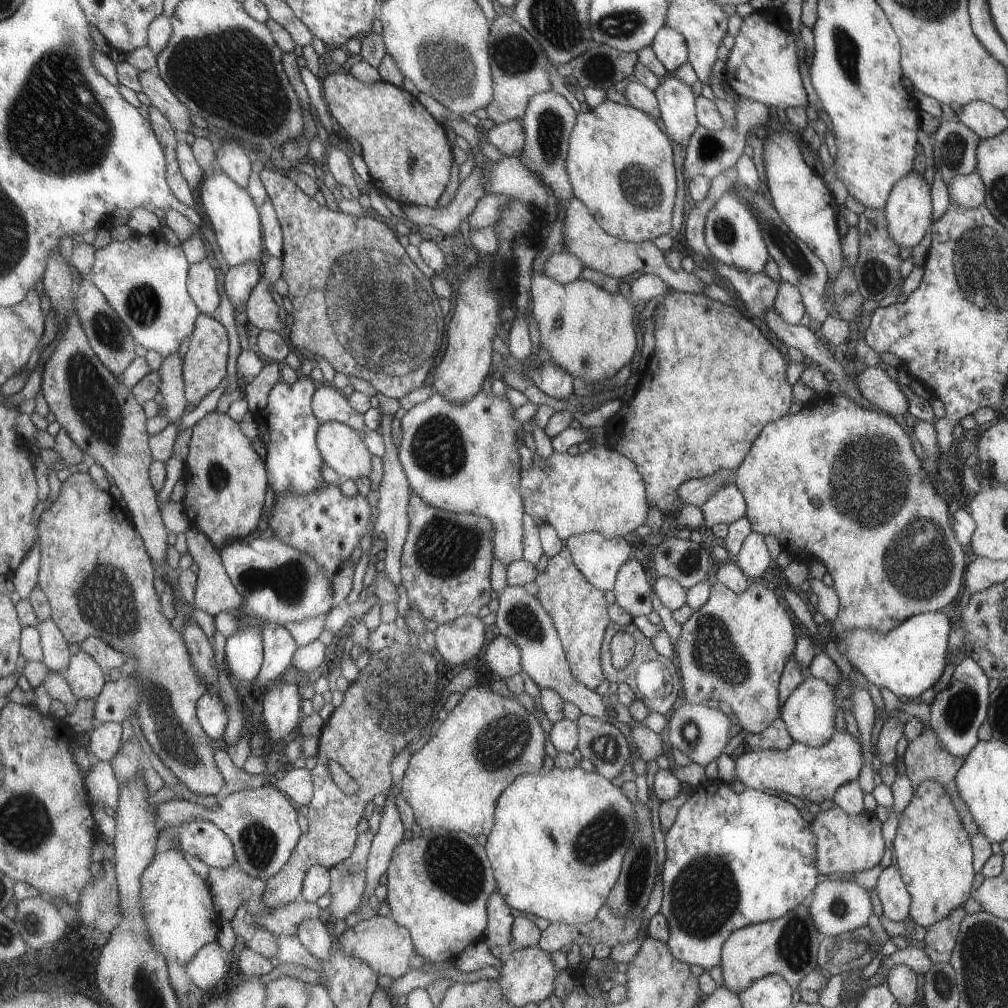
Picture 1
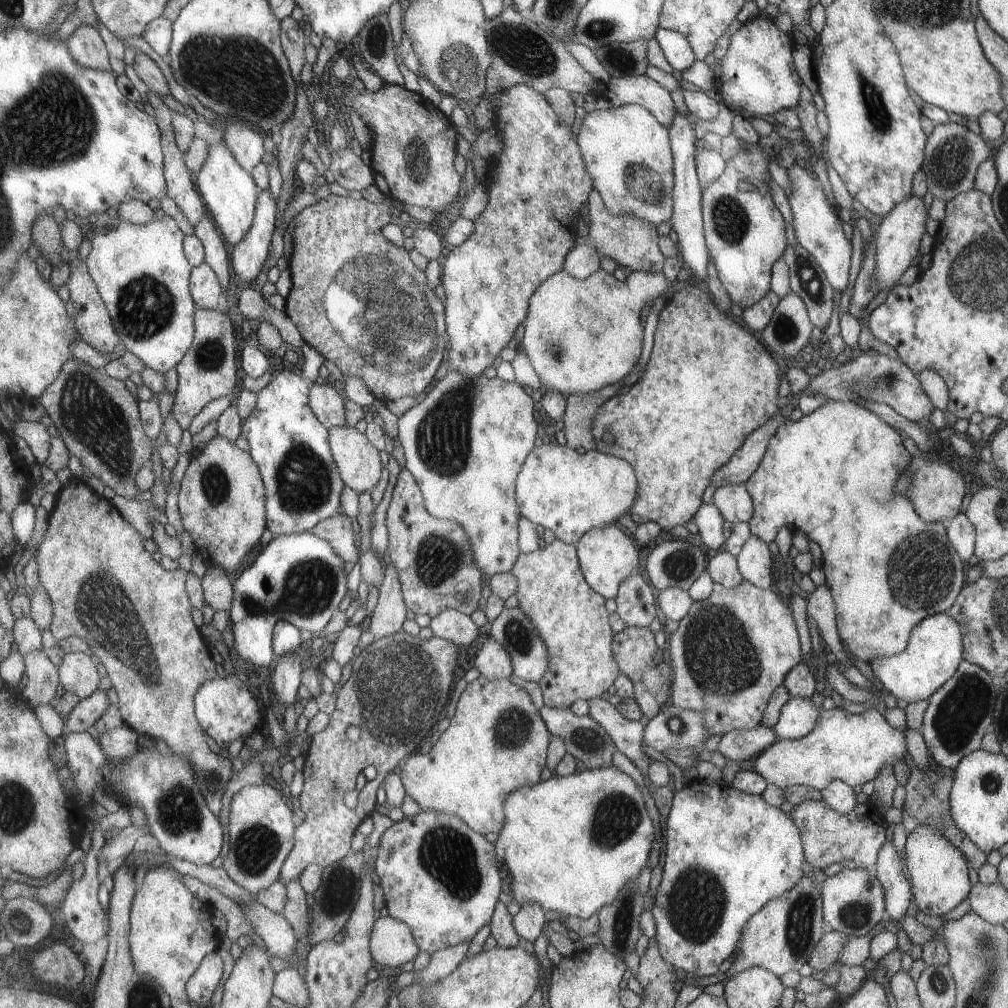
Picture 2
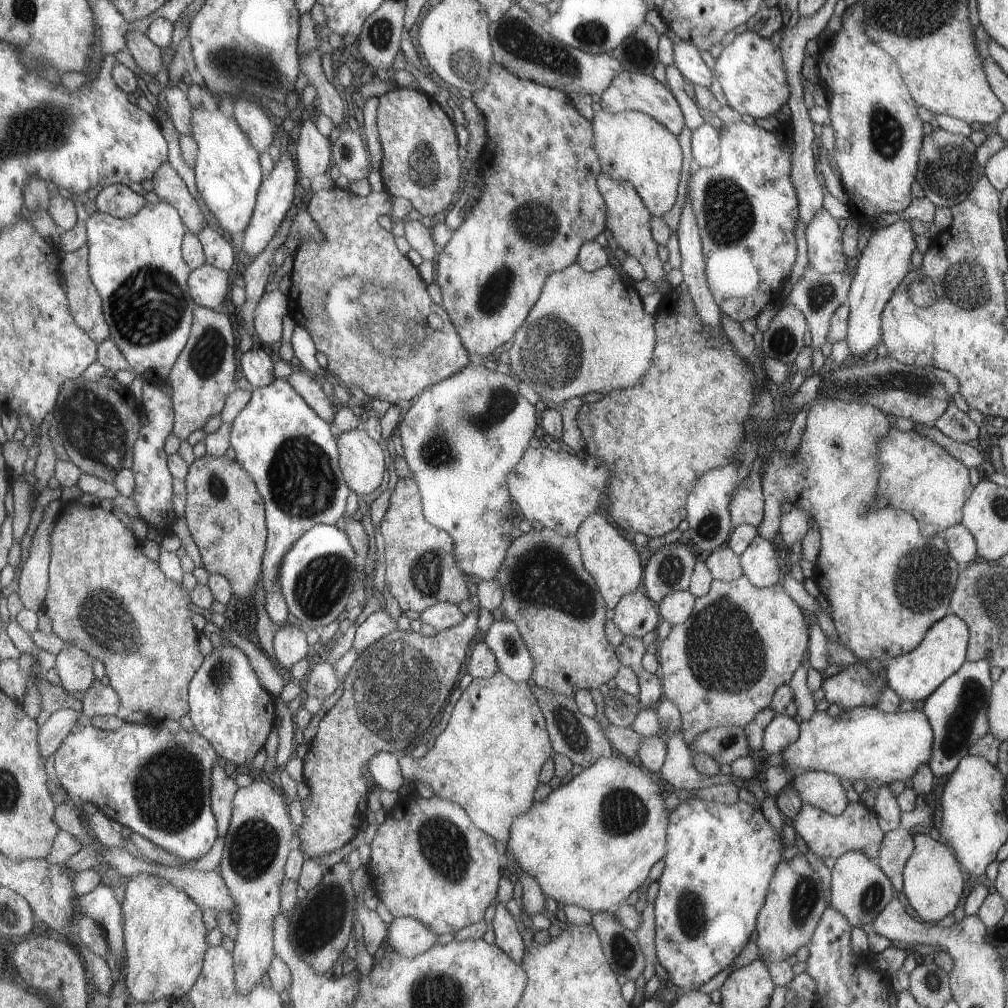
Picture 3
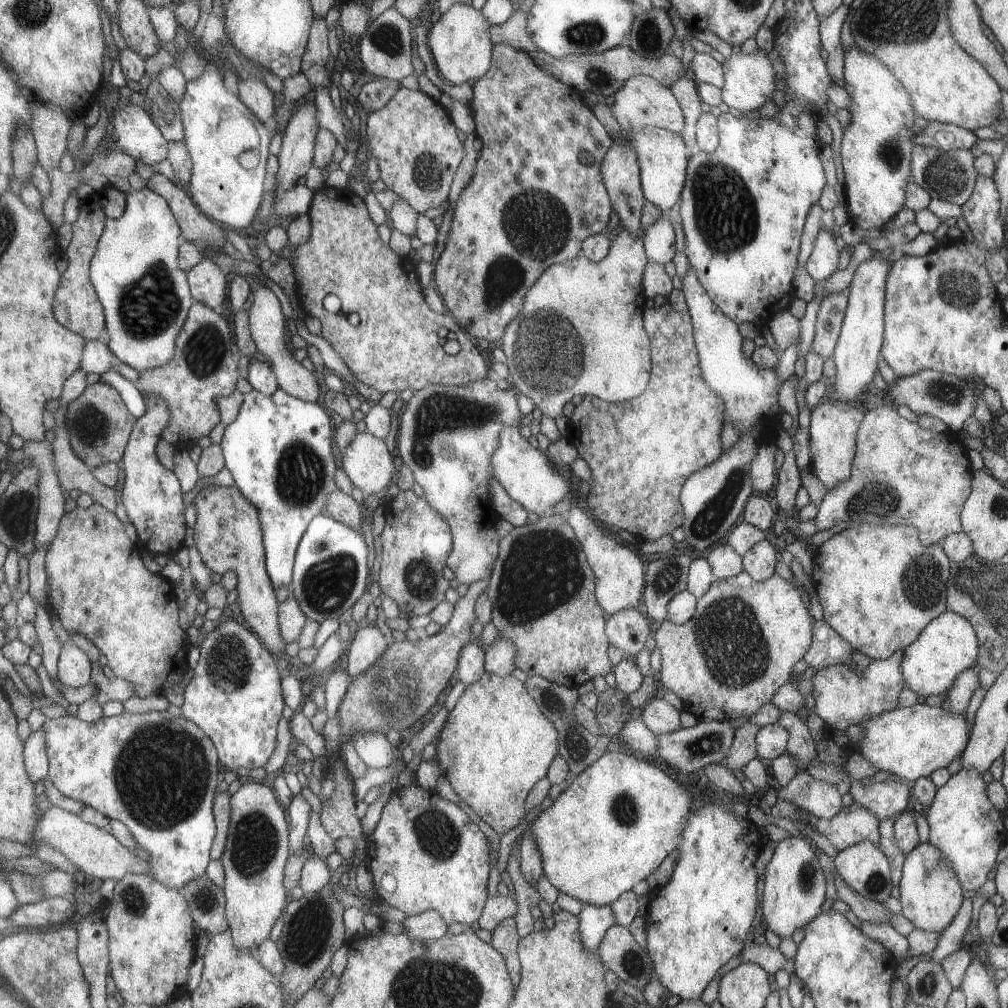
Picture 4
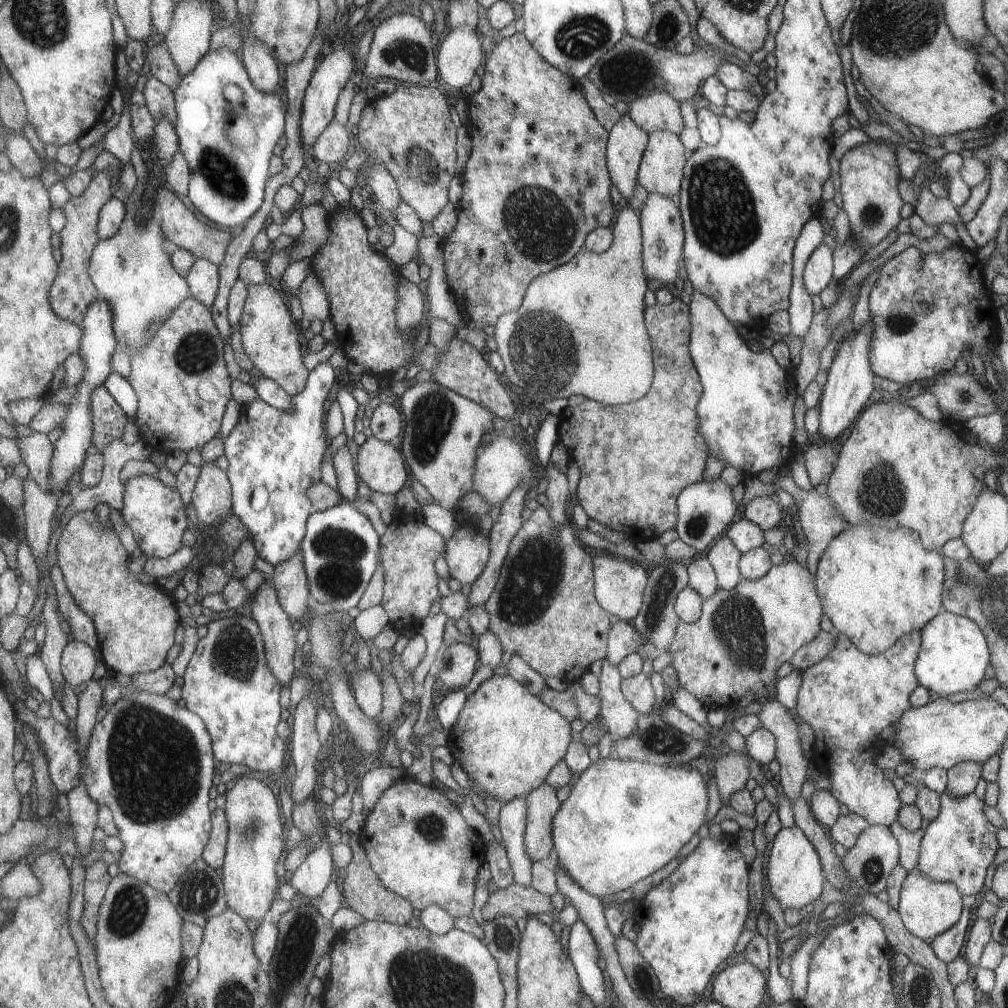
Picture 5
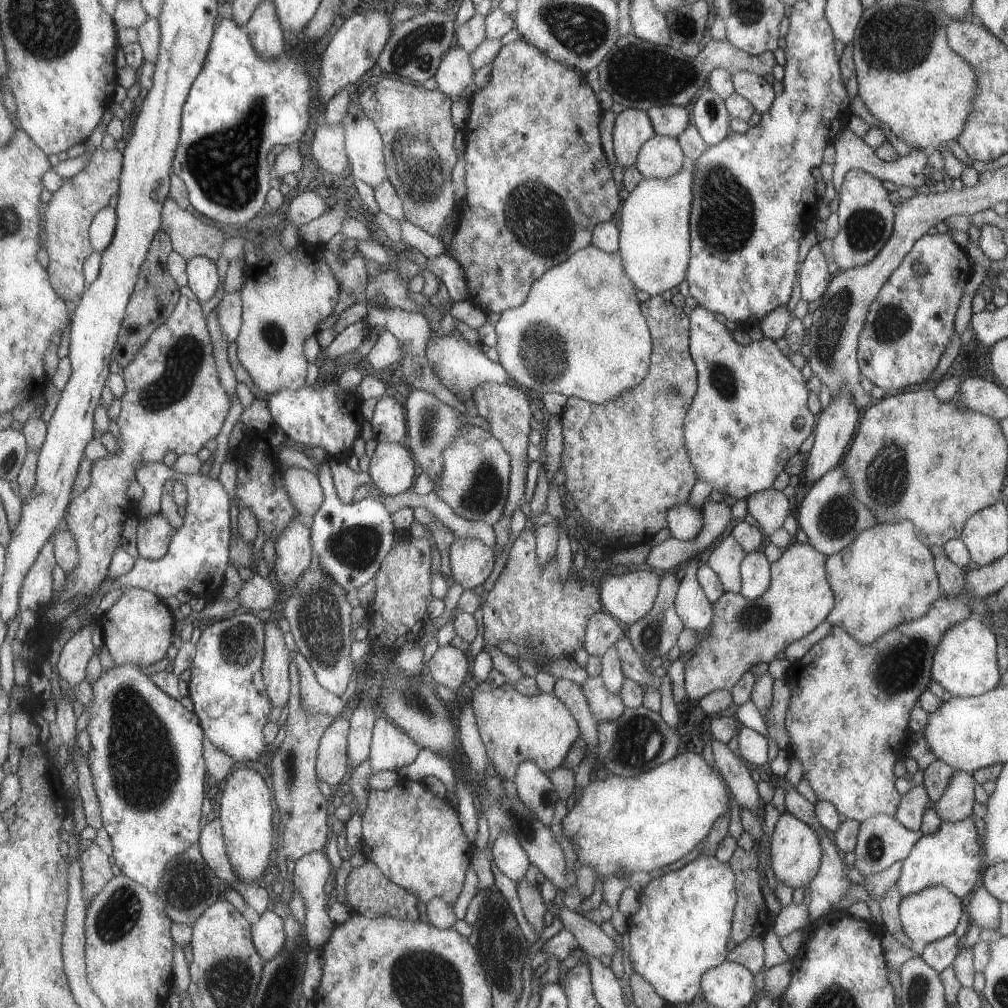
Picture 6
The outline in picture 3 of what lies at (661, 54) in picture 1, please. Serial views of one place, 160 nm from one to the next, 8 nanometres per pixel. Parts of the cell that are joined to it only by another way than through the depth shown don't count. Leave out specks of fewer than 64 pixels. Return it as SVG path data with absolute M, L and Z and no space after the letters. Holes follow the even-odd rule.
M680 41L672 44L673 65L687 82L702 87L711 84L711 72L691 43Z

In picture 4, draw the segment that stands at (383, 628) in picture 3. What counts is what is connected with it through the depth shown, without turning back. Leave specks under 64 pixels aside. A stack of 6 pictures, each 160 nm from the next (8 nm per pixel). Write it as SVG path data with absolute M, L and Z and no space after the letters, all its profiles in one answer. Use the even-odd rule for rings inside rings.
M368 625L360 628L356 632L348 653L347 670L351 676L351 682L378 662L389 646L385 634L377 626Z

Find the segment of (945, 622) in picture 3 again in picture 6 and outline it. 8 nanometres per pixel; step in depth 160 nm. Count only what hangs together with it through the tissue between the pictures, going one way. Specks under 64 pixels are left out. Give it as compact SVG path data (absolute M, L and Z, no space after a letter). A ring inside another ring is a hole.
M975 616L964 618L963 621L951 625L940 638L932 658L933 680L952 697L979 696L995 688L999 682L995 654L995 635Z

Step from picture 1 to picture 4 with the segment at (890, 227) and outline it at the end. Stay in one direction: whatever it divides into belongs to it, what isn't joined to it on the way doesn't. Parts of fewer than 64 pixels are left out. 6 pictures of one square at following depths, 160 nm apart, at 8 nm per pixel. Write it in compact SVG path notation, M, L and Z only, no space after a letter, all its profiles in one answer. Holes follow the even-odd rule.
M873 255L869 260L861 262L855 268L853 278L850 281L844 318L831 356L835 364L835 378L831 392L824 396L824 399L829 402L854 404L854 402L847 402L847 400L857 398L863 392L863 388L869 384L869 380L873 378L873 372L875 372L875 366L877 366L877 354L879 354L879 348L881 348L881 340L884 340L884 289L889 266L892 266L890 260L891 257L885 260L885 258L877 258Z

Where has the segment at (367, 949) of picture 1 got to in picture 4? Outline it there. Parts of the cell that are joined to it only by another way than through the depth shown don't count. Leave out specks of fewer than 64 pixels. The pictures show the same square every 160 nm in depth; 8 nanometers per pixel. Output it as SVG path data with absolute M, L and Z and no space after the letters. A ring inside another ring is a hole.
M429 910L419 915L408 916L404 923L404 931L417 940L440 940L449 933L447 922L437 910Z

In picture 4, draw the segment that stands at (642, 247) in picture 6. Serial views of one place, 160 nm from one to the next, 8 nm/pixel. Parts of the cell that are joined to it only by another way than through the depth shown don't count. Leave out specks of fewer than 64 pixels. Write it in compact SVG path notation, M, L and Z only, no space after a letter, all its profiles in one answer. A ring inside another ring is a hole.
M659 214L657 222L653 222L643 232L644 254L649 262L663 266L674 257L674 232L672 224Z

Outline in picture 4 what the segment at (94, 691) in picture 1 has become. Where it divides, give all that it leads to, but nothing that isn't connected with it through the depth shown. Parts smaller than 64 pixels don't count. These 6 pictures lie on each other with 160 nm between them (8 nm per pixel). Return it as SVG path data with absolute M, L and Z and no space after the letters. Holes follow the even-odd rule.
M67 642L58 662L58 678L65 687L81 688L91 683L91 657L80 646Z

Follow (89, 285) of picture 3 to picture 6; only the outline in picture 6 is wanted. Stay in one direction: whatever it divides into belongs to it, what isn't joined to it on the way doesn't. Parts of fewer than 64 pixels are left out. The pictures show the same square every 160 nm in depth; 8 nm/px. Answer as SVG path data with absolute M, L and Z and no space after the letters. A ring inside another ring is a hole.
M99 147L89 158L84 169L73 178L65 179L63 186L53 193L43 210L44 230L47 240L43 245L49 256L48 271L54 289L65 302L74 302L76 308L87 290L84 264L96 250L90 229L97 213L109 206L111 198L120 192L124 152L117 148L104 150Z

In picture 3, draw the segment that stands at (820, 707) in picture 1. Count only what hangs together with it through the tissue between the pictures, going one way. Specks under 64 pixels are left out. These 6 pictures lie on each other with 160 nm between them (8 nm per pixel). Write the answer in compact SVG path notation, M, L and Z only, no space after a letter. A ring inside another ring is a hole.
M775 715L762 732L763 750L768 756L776 759L787 746L797 740L800 734L800 725L796 718Z

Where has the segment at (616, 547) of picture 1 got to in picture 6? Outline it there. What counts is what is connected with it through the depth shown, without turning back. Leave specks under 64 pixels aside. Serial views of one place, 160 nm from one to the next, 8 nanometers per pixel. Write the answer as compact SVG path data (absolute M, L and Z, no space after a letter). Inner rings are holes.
M649 570L603 575L599 590L602 608L619 622L632 625L651 610L659 582Z

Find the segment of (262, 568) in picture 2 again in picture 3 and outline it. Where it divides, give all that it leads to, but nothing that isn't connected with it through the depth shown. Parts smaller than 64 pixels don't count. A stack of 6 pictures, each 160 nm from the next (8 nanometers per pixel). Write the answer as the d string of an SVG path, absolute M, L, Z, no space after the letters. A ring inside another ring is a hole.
M315 525L285 554L281 566L281 590L290 612L307 629L320 630L339 618L354 602L357 551L348 532L338 525Z

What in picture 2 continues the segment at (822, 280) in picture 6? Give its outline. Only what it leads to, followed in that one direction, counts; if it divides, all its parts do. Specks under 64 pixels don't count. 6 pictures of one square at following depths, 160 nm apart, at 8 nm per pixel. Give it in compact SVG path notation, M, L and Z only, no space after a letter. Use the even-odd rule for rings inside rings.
M793 163L786 167L790 187L784 190L792 216L794 238L816 261L825 274L826 281L835 293L845 290L849 278L849 257L851 256L850 242L841 231L841 222L834 210L827 203L821 183L812 171Z

